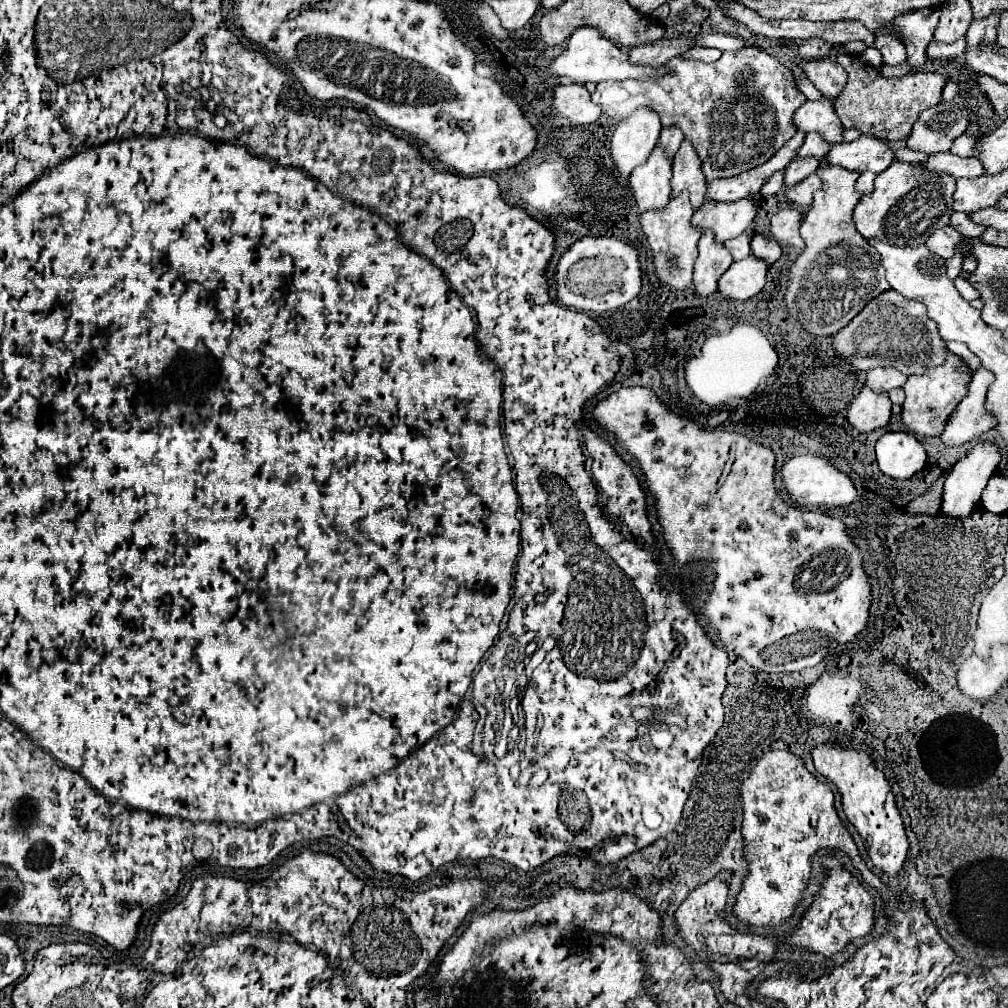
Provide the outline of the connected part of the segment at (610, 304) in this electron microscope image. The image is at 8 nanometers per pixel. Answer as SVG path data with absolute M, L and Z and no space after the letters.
M583 237L561 257L555 273L557 303L579 311L609 311L629 303L641 291L639 251L613 237Z

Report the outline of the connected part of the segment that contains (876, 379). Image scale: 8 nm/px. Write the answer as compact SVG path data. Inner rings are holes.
M875 367L867 373L867 383L871 389L881 389L881 391L891 391L895 387L903 387L907 381L907 375L893 367Z

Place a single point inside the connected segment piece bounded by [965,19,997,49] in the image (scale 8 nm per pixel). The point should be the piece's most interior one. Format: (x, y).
(978, 32)

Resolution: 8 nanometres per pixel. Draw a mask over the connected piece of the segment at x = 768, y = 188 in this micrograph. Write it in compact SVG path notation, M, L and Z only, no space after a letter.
M777 171L777 173L773 173L769 179L767 179L767 183L761 187L761 195L763 197L769 197L769 195L775 195L775 193L779 193L781 191L781 187L783 187L783 171Z

